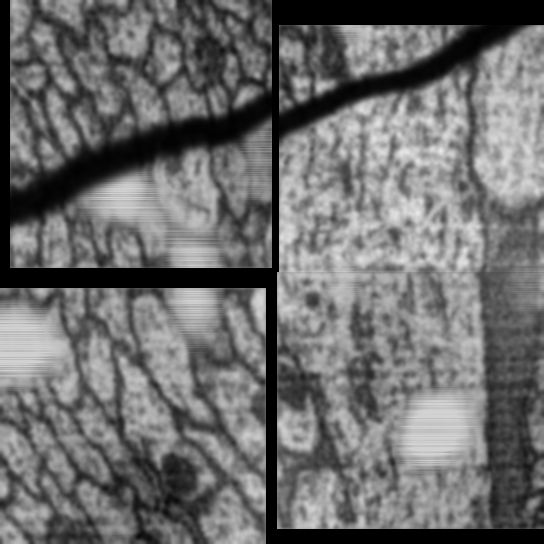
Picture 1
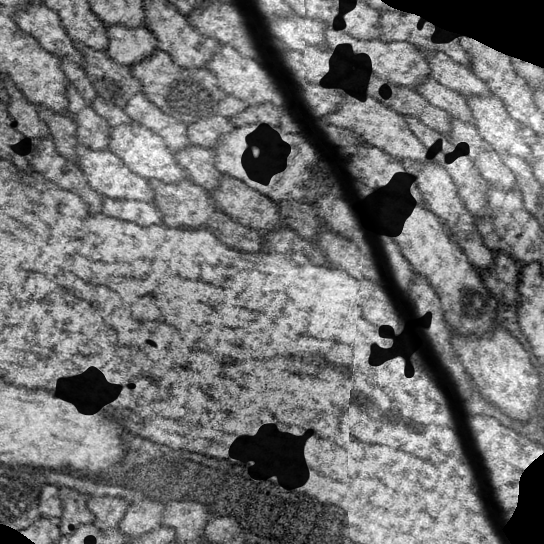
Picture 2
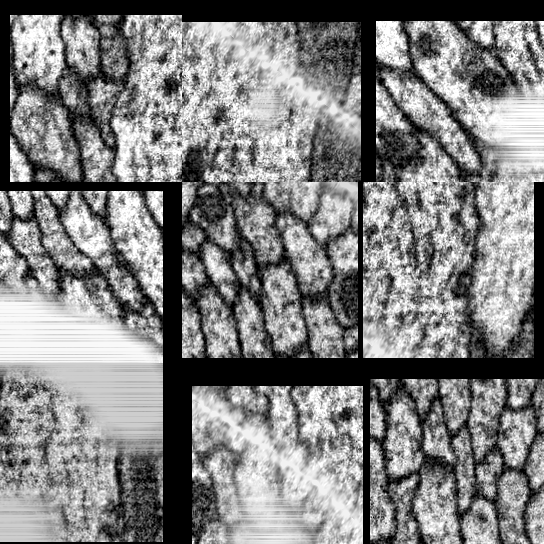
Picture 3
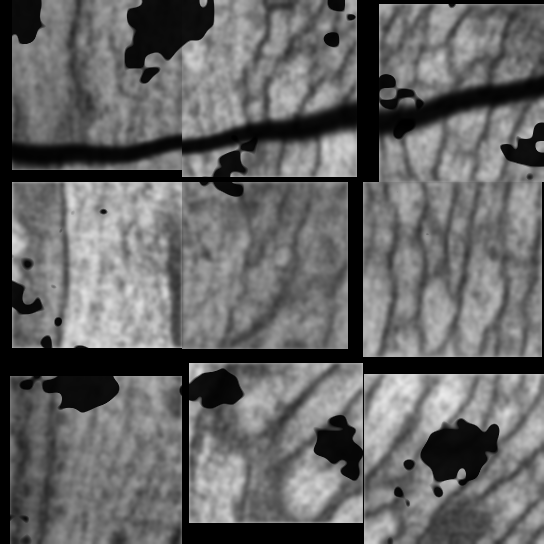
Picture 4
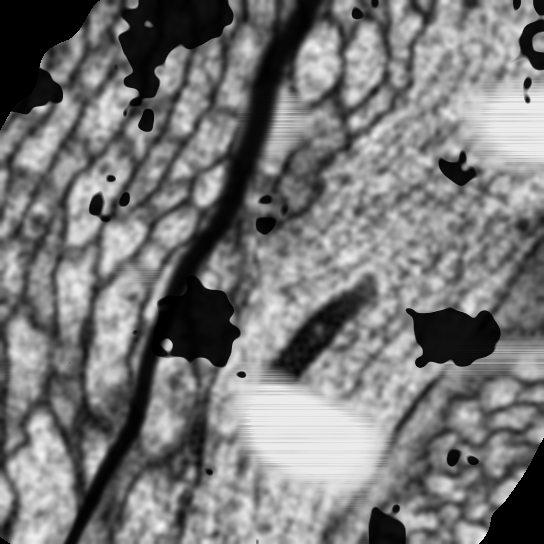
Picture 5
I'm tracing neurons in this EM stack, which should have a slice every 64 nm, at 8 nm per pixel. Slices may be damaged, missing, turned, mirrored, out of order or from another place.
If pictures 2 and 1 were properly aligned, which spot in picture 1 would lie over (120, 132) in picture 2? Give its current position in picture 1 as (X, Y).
(243, 80)

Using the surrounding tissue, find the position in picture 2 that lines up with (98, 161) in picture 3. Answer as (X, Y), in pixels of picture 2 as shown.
(341, 257)

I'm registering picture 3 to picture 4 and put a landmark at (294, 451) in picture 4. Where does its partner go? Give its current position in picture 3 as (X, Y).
(445, 149)

